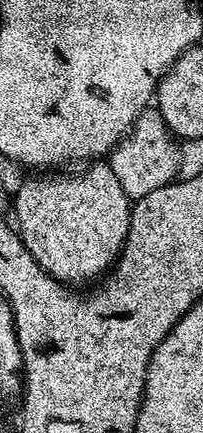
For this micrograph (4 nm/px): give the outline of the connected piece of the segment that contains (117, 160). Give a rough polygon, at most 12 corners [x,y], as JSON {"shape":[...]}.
{"shape":[[148,106],[107,165],[132,201],[180,175],[183,152]]}

